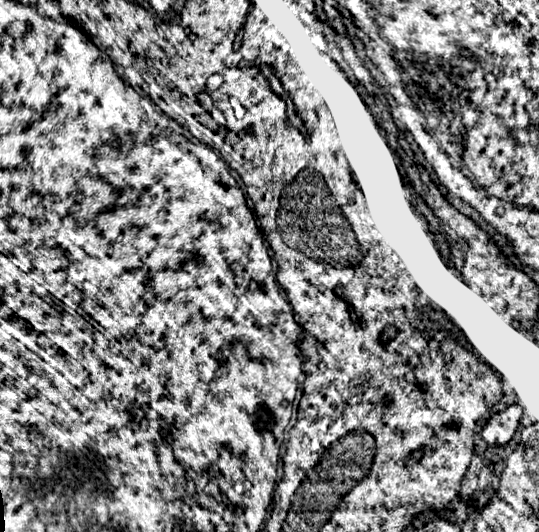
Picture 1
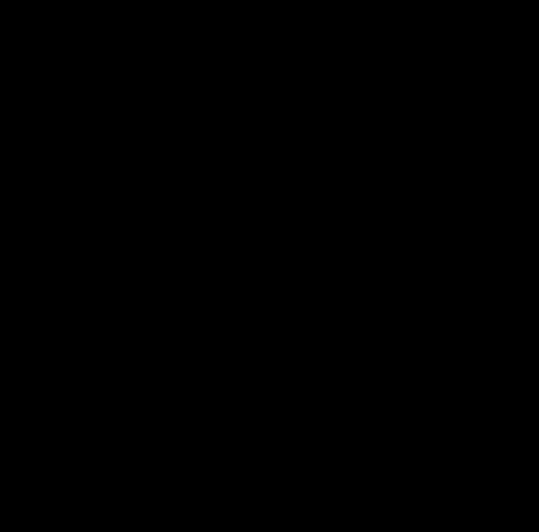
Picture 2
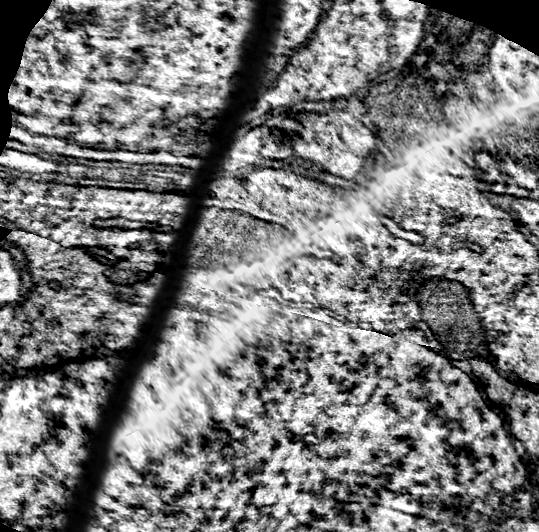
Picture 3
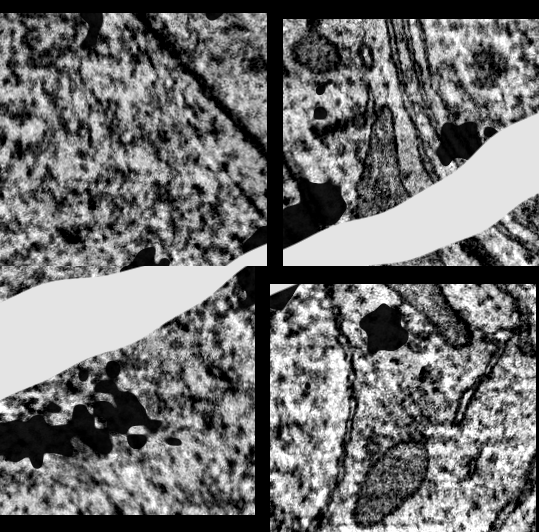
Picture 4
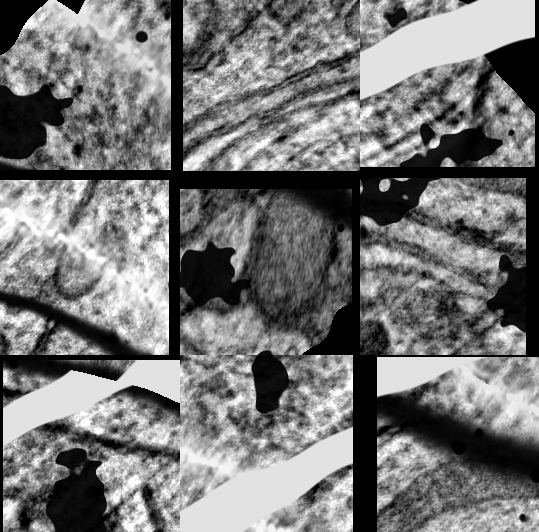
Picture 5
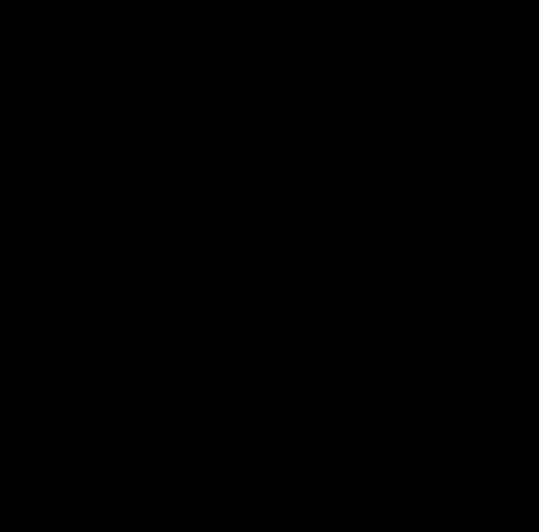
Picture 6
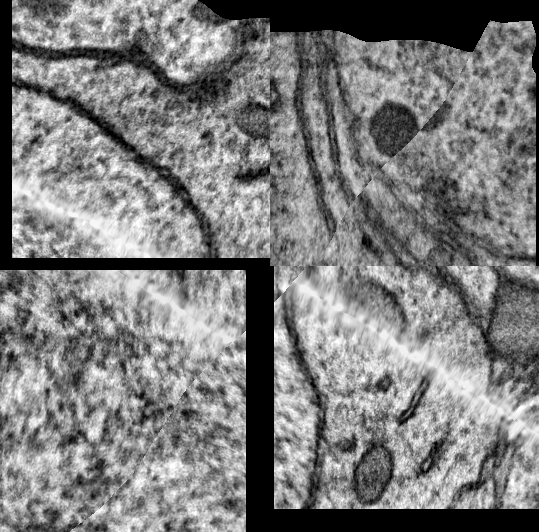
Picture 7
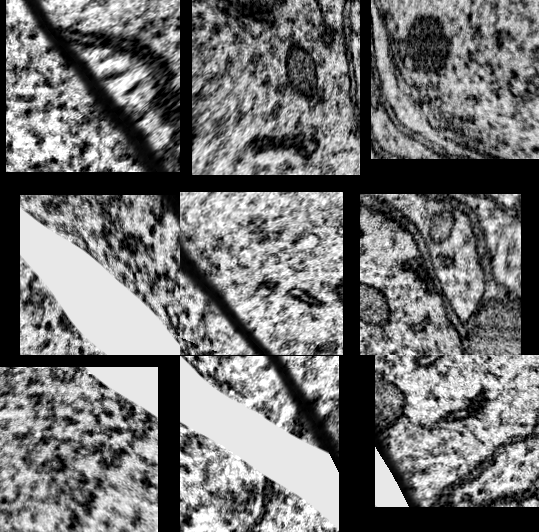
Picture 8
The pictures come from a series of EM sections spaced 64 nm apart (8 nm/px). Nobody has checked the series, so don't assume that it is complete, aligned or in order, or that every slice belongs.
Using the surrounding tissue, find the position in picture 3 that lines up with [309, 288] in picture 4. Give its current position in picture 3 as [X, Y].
[275, 322]

